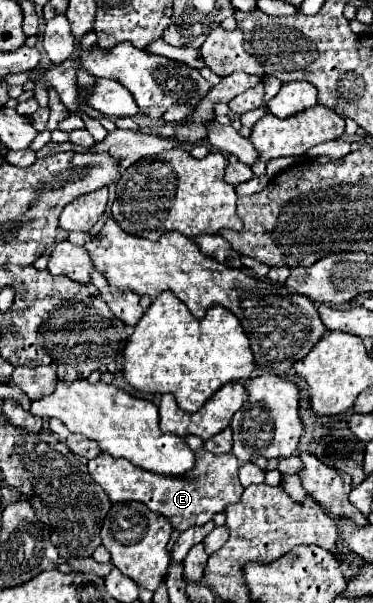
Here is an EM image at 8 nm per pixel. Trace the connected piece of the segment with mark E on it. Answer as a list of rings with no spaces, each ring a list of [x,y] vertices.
[[[186,435],[182,441],[194,451],[196,463],[190,473],[182,477],[166,477],[152,471],[142,471],[130,461],[116,459],[108,453],[100,453],[96,459],[88,461],[88,471],[92,479],[106,491],[110,501],[140,501],[150,511],[156,511],[170,519],[172,527],[178,531],[186,531],[194,525],[208,523],[216,513],[224,513],[228,505],[238,503],[244,487],[238,481],[238,463],[232,453],[214,455],[204,449],[204,443],[196,435]]]

